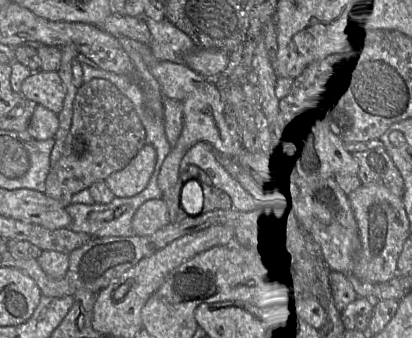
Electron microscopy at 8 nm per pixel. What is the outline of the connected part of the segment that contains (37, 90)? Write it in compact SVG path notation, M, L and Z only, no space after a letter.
M33 71L24 79L20 94L58 114L63 105L64 85L56 71Z

